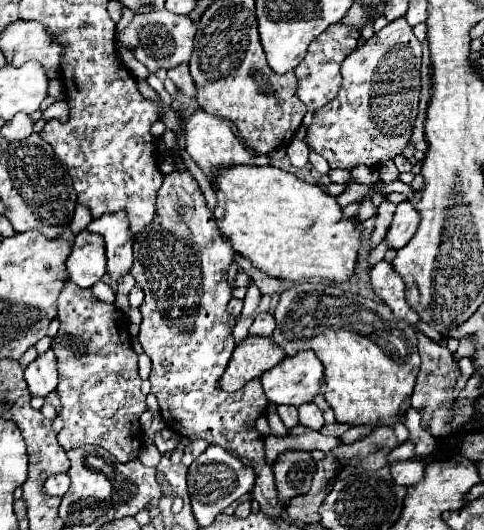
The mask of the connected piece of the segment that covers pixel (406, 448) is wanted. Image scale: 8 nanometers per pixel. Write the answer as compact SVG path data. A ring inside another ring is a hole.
M408 439L404 445L396 447L396 449L388 455L388 459L408 459L408 457L416 457L416 453L414 453L414 441L412 441L412 439Z

